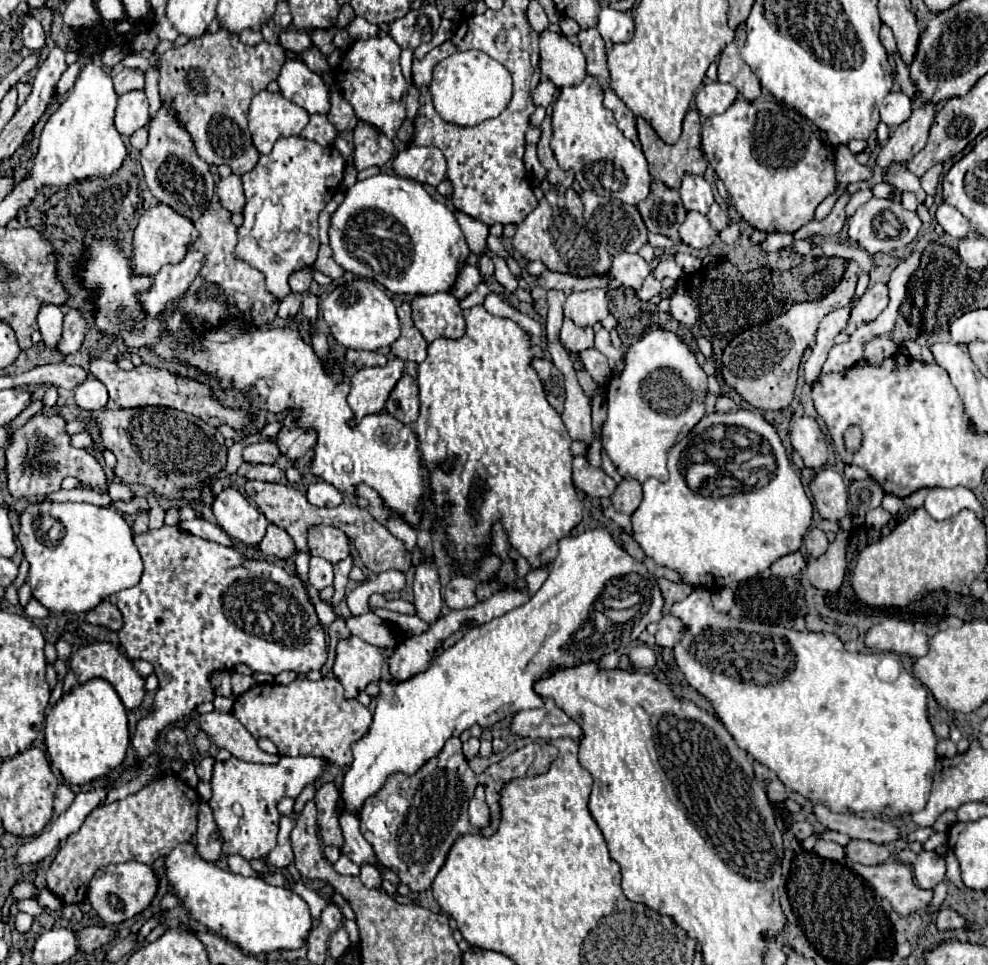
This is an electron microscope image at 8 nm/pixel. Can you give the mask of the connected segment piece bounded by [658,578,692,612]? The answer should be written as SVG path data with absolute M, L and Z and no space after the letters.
M660 578L658 580L658 586L662 590L662 596L664 596L664 612L668 612L672 608L674 602L678 600L684 600L690 592L692 592L692 586L684 584L684 582L670 582L666 578Z

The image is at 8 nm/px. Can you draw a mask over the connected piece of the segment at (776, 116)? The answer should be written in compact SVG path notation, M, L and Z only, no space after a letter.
M738 96L734 100L734 104L720 116L710 116L704 120L702 124L702 152L706 156L706 160L710 162L710 166L716 170L716 174L722 178L726 190L728 190L728 196L734 204L734 208L738 210L738 214L750 224L754 226L756 230L762 230L766 234L772 234L772 232L796 232L800 226L808 224L814 220L814 210L816 206L826 198L830 196L832 192L836 192L836 172L834 172L834 148L832 146L826 146L826 142L822 142L810 128L808 120L804 116L800 116L794 108L786 106L786 104L778 104L778 102L766 102L766 100L754 100L754 102L748 102L746 98Z

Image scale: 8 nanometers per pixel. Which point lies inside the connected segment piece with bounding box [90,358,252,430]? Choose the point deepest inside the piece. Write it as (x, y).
(146, 385)

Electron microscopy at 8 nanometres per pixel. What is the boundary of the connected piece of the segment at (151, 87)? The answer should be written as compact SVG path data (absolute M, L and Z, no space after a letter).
M152 54L152 58L150 58L150 68L148 68L148 76L146 76L146 90L144 90L150 100L150 120L152 120L152 116L156 116L156 112L160 110L160 104L162 104L160 94L158 94L158 70L154 68L158 58L160 58L158 54Z

